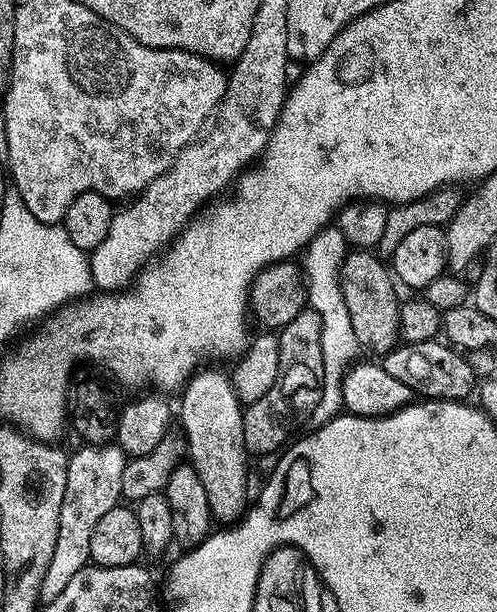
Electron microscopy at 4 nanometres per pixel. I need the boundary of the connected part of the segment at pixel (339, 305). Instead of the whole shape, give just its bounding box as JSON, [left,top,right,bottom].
[304,225,360,426]

